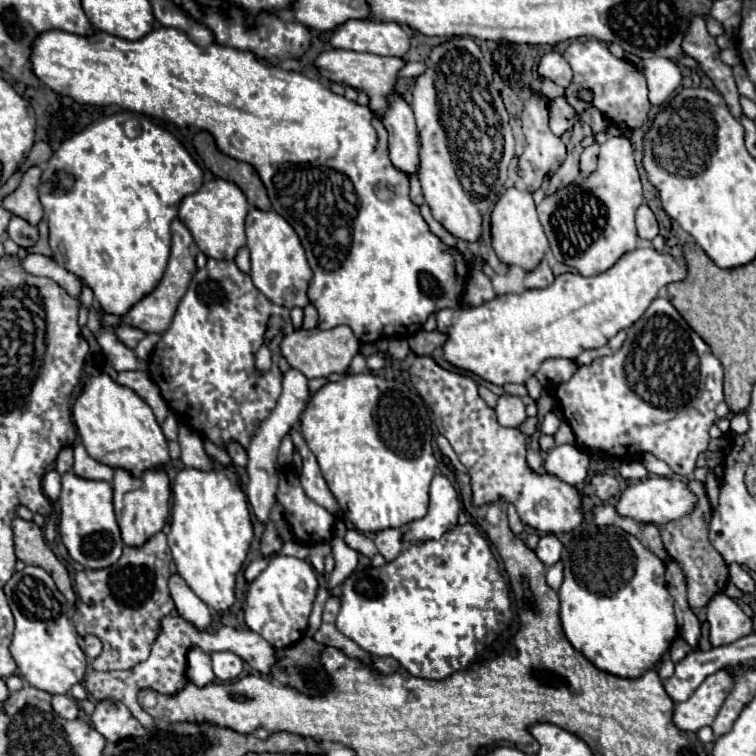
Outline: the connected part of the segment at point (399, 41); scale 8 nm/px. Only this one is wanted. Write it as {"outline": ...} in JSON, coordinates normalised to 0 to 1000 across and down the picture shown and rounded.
{"outline":[[[463,25],[439,41],[437,60],[505,75],[532,75],[542,62],[542,52],[526,30]]]}

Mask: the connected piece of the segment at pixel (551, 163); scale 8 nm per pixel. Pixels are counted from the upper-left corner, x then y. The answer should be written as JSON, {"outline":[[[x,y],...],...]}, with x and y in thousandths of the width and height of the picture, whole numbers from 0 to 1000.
{"outline":[[[704,120],[701,131],[693,136],[688,157],[690,157],[690,173],[696,179],[696,192],[693,192],[693,202],[688,205],[688,213],[685,213],[685,231],[693,237],[698,253],[706,255],[709,250],[714,250],[714,245],[722,234],[728,234],[738,226],[738,221],[743,218],[743,213],[749,208],[749,192],[741,181],[735,181],[728,173],[728,165],[725,165],[725,131],[714,131],[712,120]]]}

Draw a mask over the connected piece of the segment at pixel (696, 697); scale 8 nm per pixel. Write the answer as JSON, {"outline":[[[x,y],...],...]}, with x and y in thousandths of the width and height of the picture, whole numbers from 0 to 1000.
{"outline":[[[947,888],[944,893],[937,893],[913,925],[892,930],[892,946],[889,946],[892,959],[899,967],[915,967],[915,970],[921,970],[931,959],[942,959],[966,911],[968,898],[960,888]]]}

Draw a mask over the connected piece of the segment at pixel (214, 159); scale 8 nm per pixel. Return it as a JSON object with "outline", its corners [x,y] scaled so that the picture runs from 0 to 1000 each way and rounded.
{"outline":[[[265,173],[257,181],[257,194],[259,194],[262,205],[267,208],[270,218],[286,234],[307,239],[307,242],[312,242],[323,253],[323,258],[325,258],[325,263],[328,263],[328,269],[333,274],[347,276],[347,279],[357,276],[357,263],[352,258],[347,237],[341,234],[341,229],[339,229],[339,224],[333,218],[312,213],[312,210],[291,202],[288,194],[286,194],[283,181],[275,173]]]}

